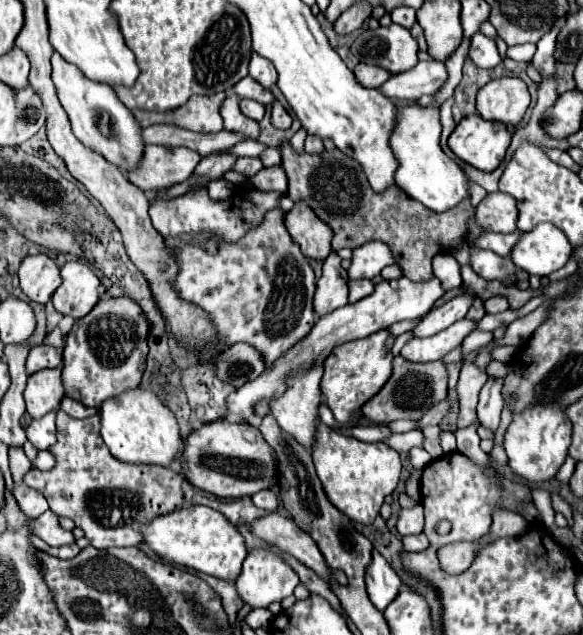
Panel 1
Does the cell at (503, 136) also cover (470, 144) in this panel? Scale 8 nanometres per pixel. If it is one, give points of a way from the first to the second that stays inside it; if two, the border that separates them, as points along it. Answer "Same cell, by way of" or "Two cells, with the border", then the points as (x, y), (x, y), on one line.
Same cell, by way of (477, 148)

